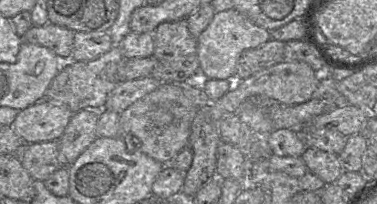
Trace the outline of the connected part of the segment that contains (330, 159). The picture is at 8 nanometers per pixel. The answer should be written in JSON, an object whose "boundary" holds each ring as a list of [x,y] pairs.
{"boundary":[[[307,147],[301,156],[308,171],[317,175],[325,184],[333,184],[345,172],[338,155]]]}

